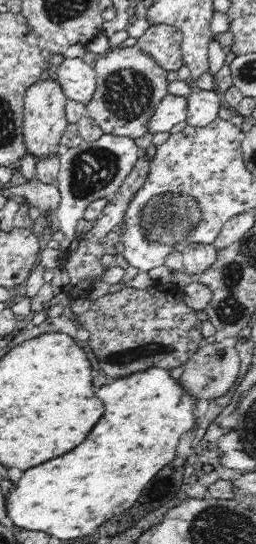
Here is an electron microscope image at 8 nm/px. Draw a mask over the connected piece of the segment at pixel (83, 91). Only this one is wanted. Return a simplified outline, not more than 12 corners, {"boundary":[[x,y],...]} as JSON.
{"boundary":[[68,57],[56,68],[67,99],[90,100],[97,80],[93,64]]}

